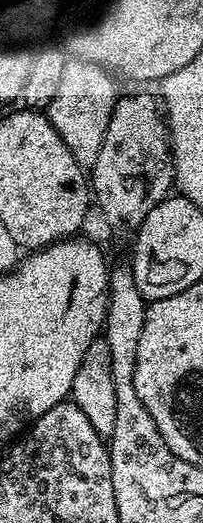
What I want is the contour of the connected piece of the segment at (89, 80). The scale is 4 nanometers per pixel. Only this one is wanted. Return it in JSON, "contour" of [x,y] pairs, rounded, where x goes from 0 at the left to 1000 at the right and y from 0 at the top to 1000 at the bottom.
{"contour":[[[369,109],[325,117],[310,145],[300,178],[256,193],[227,218],[384,315],[443,323],[488,302],[512,258],[581,197],[591,172],[571,163],[576,153],[522,132],[448,117]]]}

